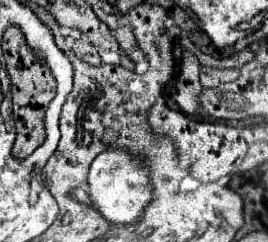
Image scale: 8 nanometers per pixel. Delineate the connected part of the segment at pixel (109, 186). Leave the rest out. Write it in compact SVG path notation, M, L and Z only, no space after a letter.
M111 150L99 154L89 170L87 176L87 192L97 206L97 210L115 224L135 224L141 216L143 208L151 202L151 186L147 178L147 168L143 160L131 158L125 150Z

